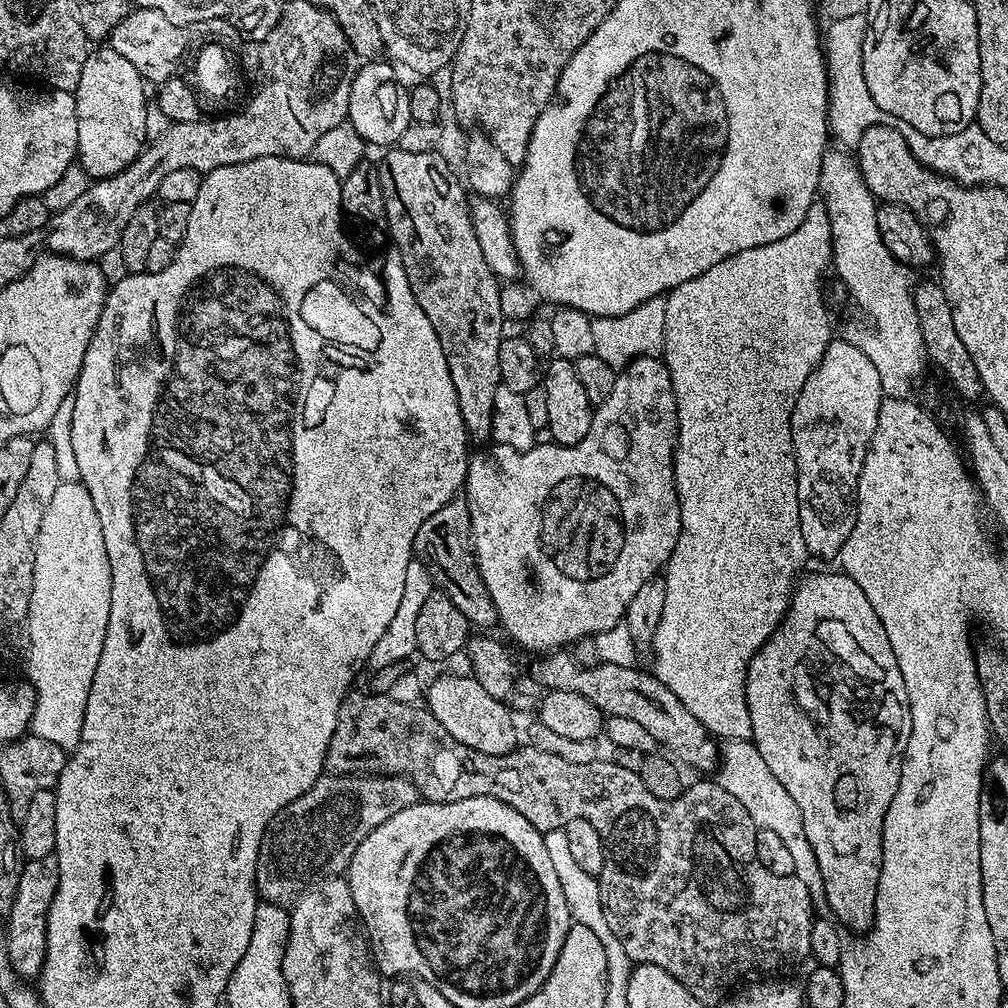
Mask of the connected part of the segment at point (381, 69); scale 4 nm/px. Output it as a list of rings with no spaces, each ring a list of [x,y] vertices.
[[[368,62],[360,66],[364,68],[355,69],[347,123],[352,124],[354,130],[358,130],[358,134],[369,145],[377,144],[380,150],[384,150],[389,146],[399,145],[402,134],[412,123],[412,119],[408,92],[396,81],[397,69],[391,63],[388,63],[389,65],[380,63]]]

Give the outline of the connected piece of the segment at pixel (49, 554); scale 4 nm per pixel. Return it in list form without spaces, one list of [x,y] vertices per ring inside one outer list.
[[[62,482],[58,490],[50,498],[50,506],[46,506],[46,515],[42,517],[42,526],[36,539],[38,555],[34,558],[34,582],[28,603],[26,621],[26,648],[28,644],[27,679],[36,690],[36,709],[30,725],[31,735],[46,738],[46,742],[54,742],[54,746],[71,754],[82,738],[82,718],[86,714],[86,698],[90,698],[90,682],[94,682],[94,670],[98,670],[98,658],[102,658],[102,642],[106,638],[106,626],[110,622],[110,558],[106,558],[106,542],[102,542],[102,522],[98,522],[98,510],[94,510],[94,498],[90,498],[90,490],[76,482]]]

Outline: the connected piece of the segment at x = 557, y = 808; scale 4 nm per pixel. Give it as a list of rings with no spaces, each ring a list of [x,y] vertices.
[[[349,691],[342,703],[338,706],[338,714],[334,722],[334,734],[330,734],[330,742],[326,746],[326,758],[324,759],[324,772],[328,774],[352,774],[359,771],[363,764],[369,764],[372,770],[387,770],[392,774],[403,774],[411,780],[416,787],[417,793],[427,803],[445,804],[446,802],[462,802],[462,798],[482,798],[489,796],[495,800],[501,800],[506,806],[518,810],[530,826],[534,826],[542,834],[545,832],[559,832],[574,819],[588,820],[590,826],[598,832],[598,838],[604,847],[604,865],[599,874],[600,897],[606,914],[606,922],[610,930],[614,930],[614,938],[622,942],[622,950],[632,959],[633,965],[653,964],[666,970],[686,988],[694,994],[698,1001],[705,1006],[714,1006],[718,1001],[729,995],[731,986],[735,980],[748,976],[751,972],[764,972],[760,974],[772,974],[779,964],[787,960],[800,960],[811,953],[810,930],[814,913],[812,913],[813,893],[794,874],[791,876],[779,876],[770,874],[762,862],[758,862],[758,850],[756,849],[756,824],[746,814],[746,806],[734,798],[734,794],[722,790],[722,786],[715,780],[700,780],[697,784],[689,783],[684,792],[674,800],[659,800],[646,790],[639,771],[623,768],[620,764],[611,764],[604,758],[597,758],[593,764],[579,764],[578,762],[566,762],[566,758],[558,758],[558,754],[546,754],[546,750],[538,750],[531,746],[517,746],[513,752],[506,754],[482,754],[478,750],[470,750],[470,746],[462,746],[458,738],[449,736],[434,714],[427,707],[416,704],[402,704],[389,700],[384,694],[369,694],[367,691]]]

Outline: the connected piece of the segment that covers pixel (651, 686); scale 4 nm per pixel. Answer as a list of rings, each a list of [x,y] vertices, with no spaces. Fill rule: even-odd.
[[[552,650],[541,656],[544,657],[532,664],[532,676],[541,684],[541,689],[580,694],[604,716],[631,718],[638,722],[638,726],[642,726],[642,730],[646,730],[646,734],[652,736],[657,745],[665,744],[673,757],[681,761],[684,759],[688,764],[700,764],[707,758],[708,740],[710,741],[708,729],[700,725],[698,718],[694,718],[694,714],[690,714],[690,710],[678,702],[675,694],[661,680],[646,680],[636,674],[635,667],[632,666],[623,668],[599,663],[593,668],[583,668],[564,650]]]

